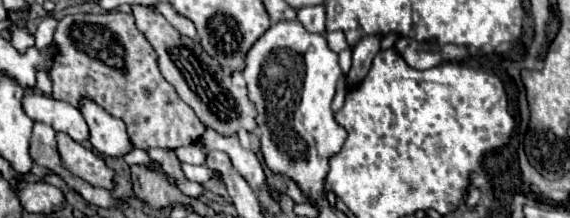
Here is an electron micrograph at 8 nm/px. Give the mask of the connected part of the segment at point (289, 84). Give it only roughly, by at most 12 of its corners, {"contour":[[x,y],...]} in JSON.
{"contour":[[278,21],[246,55],[268,167],[322,195],[346,131],[326,35]]}

